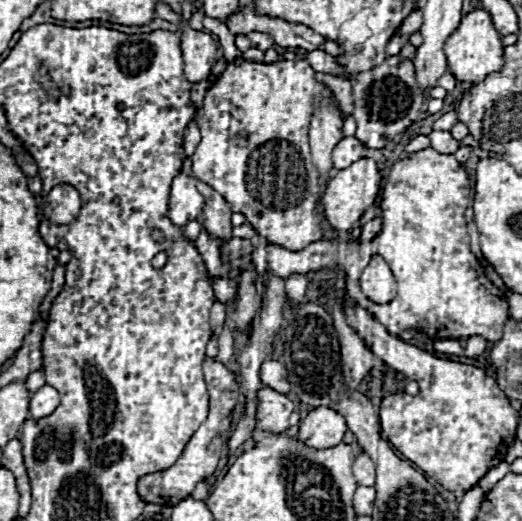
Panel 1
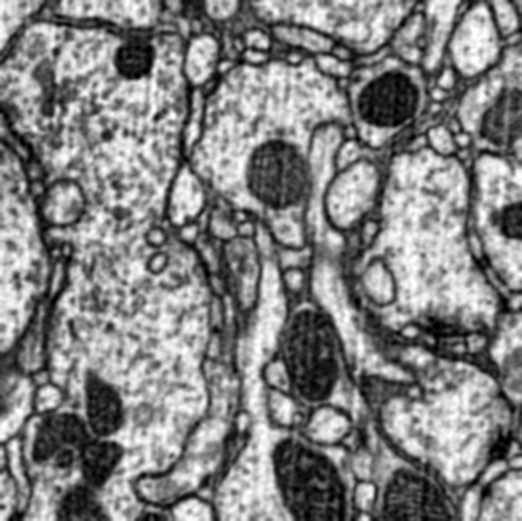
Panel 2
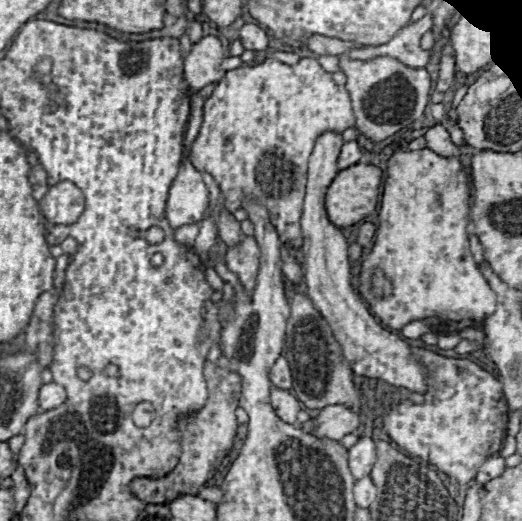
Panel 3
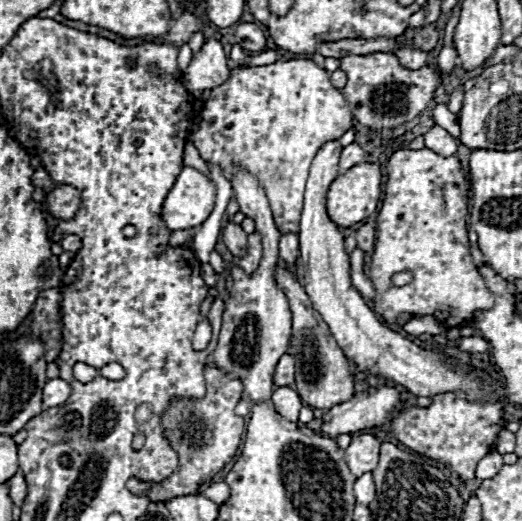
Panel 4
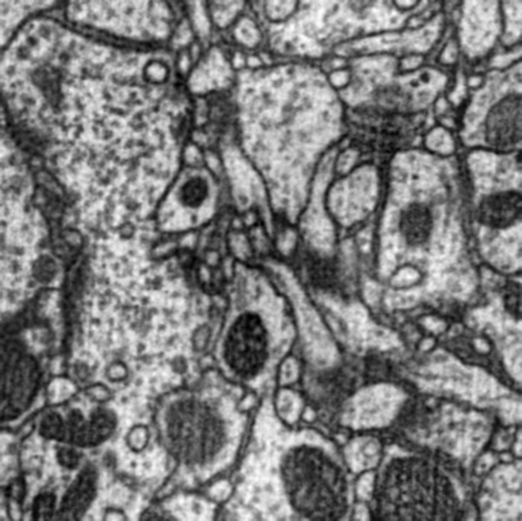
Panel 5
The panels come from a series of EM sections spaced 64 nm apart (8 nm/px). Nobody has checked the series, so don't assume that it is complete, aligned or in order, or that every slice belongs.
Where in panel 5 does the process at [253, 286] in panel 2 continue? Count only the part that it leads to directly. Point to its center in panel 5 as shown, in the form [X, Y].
[259, 240]

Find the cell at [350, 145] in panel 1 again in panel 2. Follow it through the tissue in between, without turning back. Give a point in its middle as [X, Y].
[351, 152]

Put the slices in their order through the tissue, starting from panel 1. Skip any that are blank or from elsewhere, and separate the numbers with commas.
1, 2, 3, 4, 5

